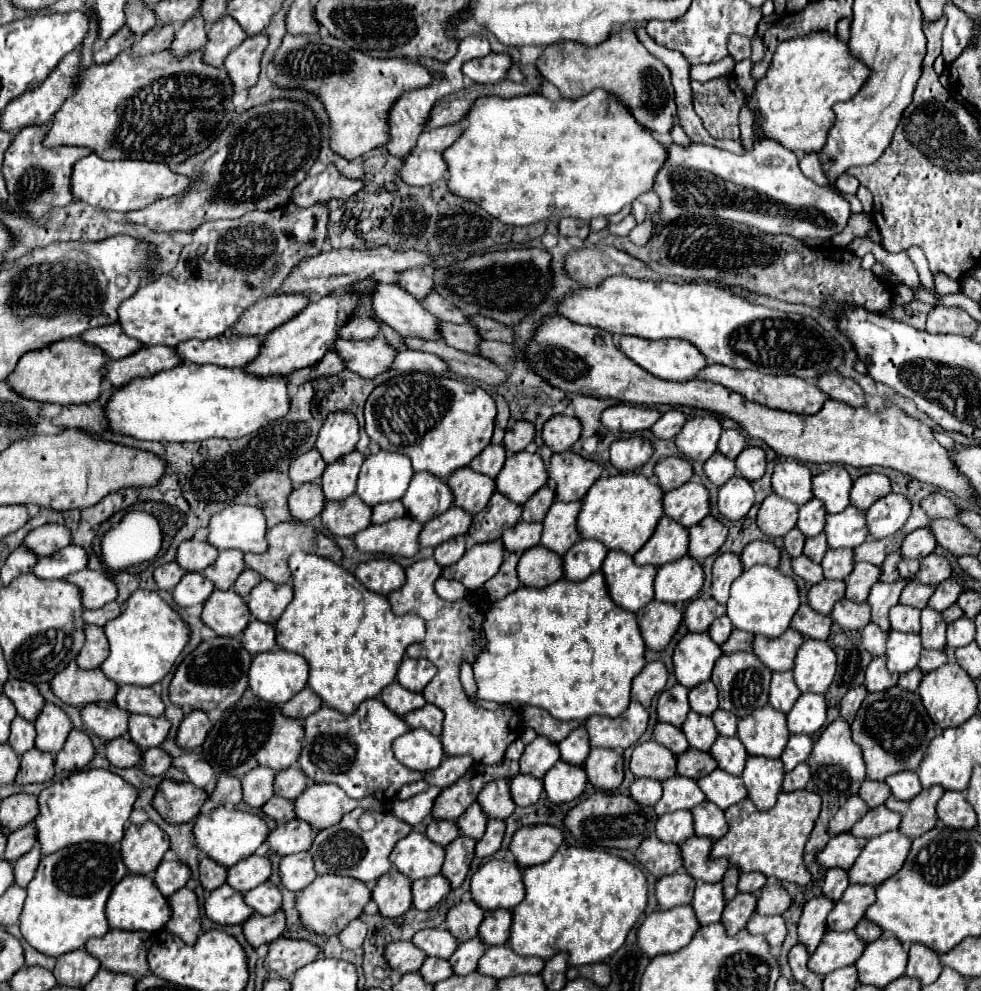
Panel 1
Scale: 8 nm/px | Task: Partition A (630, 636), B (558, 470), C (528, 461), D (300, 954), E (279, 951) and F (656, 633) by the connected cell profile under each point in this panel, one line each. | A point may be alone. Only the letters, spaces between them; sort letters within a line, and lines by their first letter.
A
B
C
D E
F

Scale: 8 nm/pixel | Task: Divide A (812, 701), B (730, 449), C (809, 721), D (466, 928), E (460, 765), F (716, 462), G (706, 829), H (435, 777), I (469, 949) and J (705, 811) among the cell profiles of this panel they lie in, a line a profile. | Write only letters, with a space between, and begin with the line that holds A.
A C
B
D
E H
F
G J
I

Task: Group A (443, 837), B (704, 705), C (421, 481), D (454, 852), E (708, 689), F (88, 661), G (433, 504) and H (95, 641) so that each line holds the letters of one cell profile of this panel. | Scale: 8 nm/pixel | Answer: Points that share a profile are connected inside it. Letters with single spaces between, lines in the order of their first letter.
A
B E
C G
D
F H

